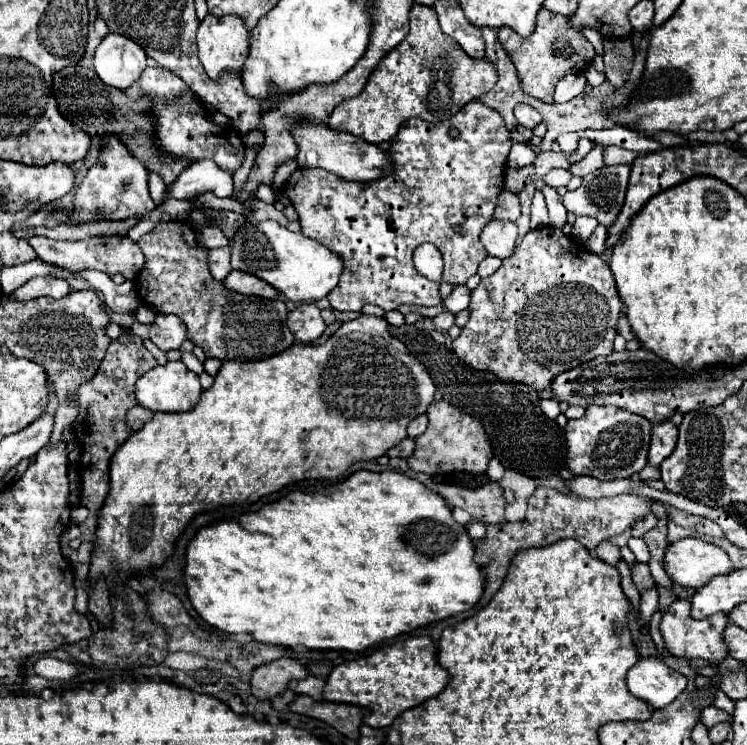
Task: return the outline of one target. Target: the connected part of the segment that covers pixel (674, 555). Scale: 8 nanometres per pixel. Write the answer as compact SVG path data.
M681 539L667 545L663 567L673 583L699 589L711 577L729 573L731 561L723 549L703 539Z

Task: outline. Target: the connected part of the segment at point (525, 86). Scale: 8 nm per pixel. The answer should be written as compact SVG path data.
M541 9L537 13L537 25L531 37L519 37L513 29L501 27L497 39L517 69L521 89L545 103L553 103L555 85L567 73L581 73L595 57L593 45L577 29L573 29L573 25L569 25L569 19L557 13L549 13L547 9Z

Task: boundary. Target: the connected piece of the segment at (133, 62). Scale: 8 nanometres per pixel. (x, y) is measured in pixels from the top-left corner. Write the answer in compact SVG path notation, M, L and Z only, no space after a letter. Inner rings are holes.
M109 33L101 41L93 61L101 81L121 91L131 87L147 67L145 51L135 41L117 33Z

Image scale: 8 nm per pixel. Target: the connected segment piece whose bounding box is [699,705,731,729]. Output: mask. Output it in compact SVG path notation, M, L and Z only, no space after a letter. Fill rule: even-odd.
M709 705L709 707L705 707L705 709L701 711L699 721L701 721L701 723L707 727L707 729L709 729L709 727L713 727L713 725L721 723L721 721L731 721L731 717L729 717L725 711L717 709L715 705Z

